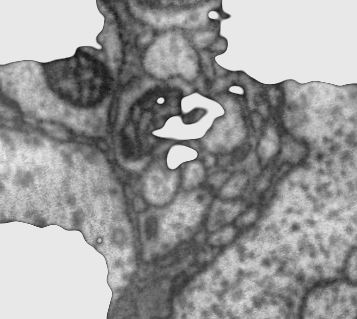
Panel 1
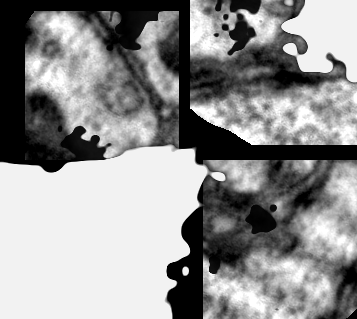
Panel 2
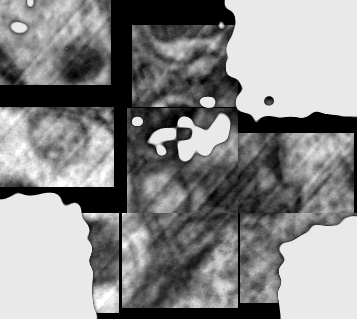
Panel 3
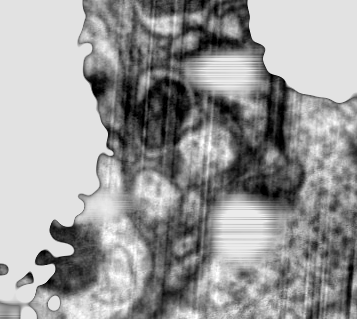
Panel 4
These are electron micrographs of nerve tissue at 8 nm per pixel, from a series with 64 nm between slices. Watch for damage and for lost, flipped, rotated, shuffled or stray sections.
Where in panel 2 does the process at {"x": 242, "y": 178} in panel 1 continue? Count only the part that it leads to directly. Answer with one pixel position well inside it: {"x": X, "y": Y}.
{"x": 222, "y": 225}

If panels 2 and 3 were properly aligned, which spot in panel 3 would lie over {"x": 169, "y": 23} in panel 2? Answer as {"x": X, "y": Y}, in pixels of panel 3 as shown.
{"x": 46, "y": 52}

